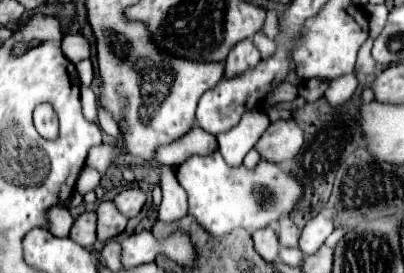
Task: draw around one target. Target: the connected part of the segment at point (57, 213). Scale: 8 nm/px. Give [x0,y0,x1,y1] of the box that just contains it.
[48,206,74,238]

